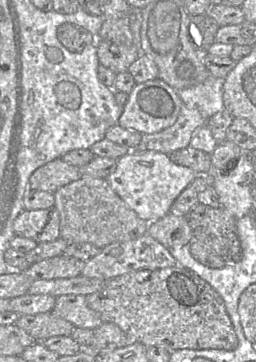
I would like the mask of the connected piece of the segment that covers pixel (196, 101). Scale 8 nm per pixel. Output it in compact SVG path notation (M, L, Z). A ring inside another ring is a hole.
M209 76L204 82L176 90L183 104L195 107L205 119L224 110L223 80Z

